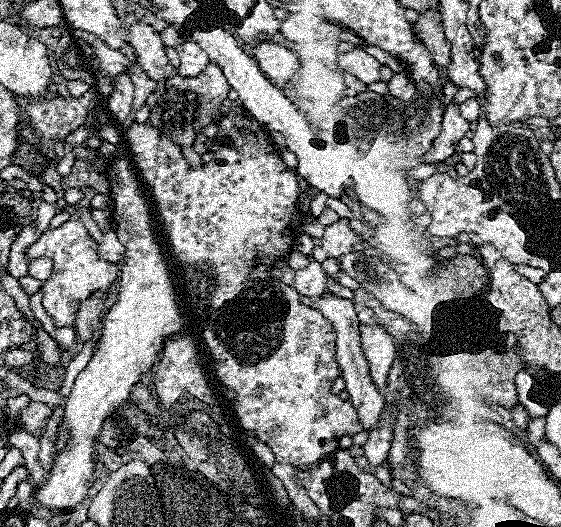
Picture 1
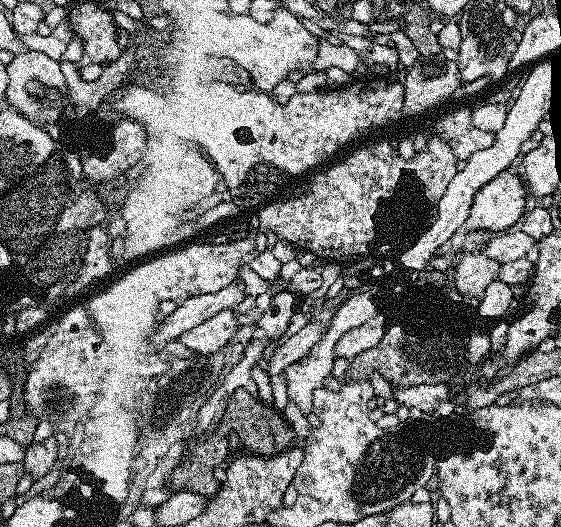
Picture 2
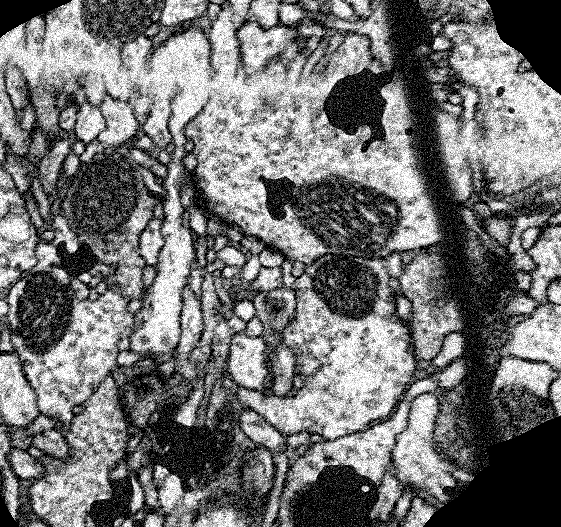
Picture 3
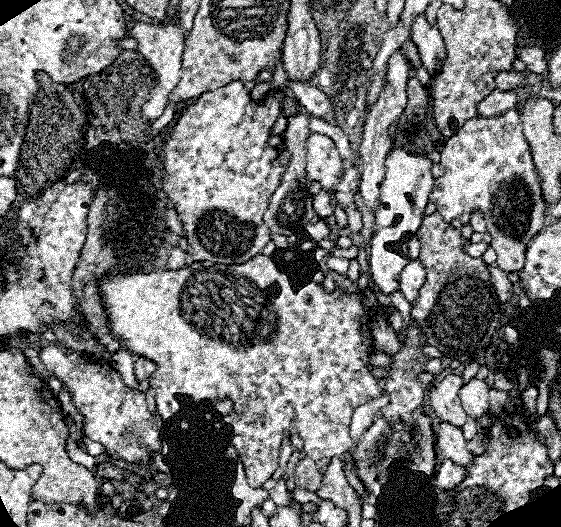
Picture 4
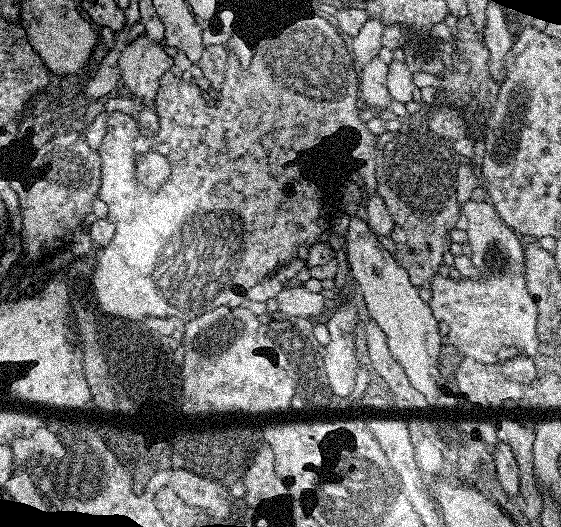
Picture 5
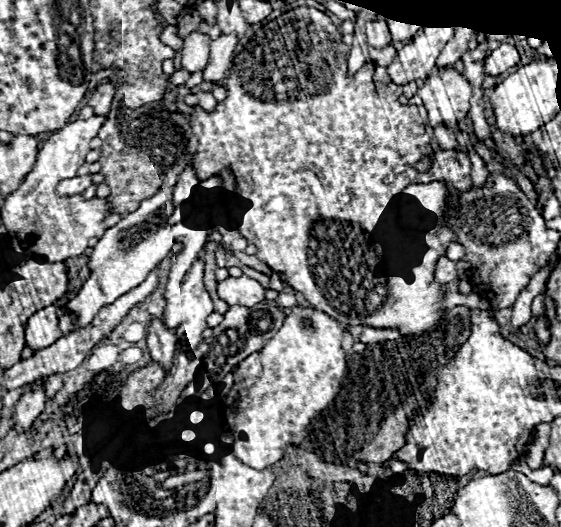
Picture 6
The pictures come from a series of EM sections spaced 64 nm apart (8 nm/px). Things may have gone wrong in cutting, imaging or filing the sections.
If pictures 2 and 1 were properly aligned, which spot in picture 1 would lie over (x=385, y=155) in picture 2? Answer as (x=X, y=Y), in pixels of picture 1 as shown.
(x=203, y=167)

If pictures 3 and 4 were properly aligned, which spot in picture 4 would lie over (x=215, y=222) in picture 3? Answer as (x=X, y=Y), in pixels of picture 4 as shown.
(x=350, y=297)

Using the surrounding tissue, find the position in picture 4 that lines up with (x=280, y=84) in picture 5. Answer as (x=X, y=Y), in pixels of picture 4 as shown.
(x=361, y=441)

